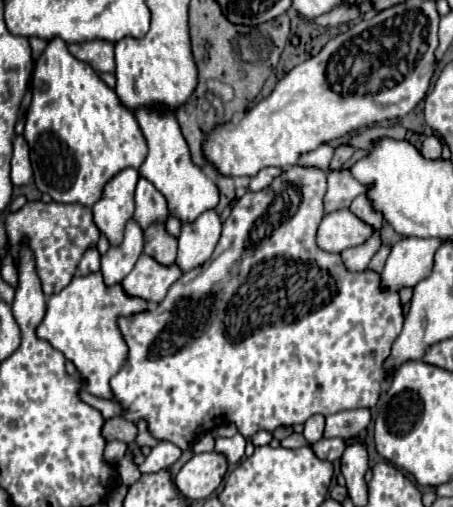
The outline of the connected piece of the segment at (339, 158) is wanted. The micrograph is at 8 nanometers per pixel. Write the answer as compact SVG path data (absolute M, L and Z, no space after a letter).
M338 146L336 152L334 152L334 158L330 162L330 172L332 170L344 170L348 164L350 164L350 158L354 156L354 148L348 148L348 146Z

